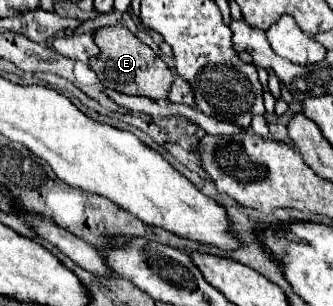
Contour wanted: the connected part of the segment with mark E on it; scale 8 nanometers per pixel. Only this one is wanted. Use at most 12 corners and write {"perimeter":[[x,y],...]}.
{"perimeter":[[123,24],[89,66],[121,94],[167,98],[175,74]]}

